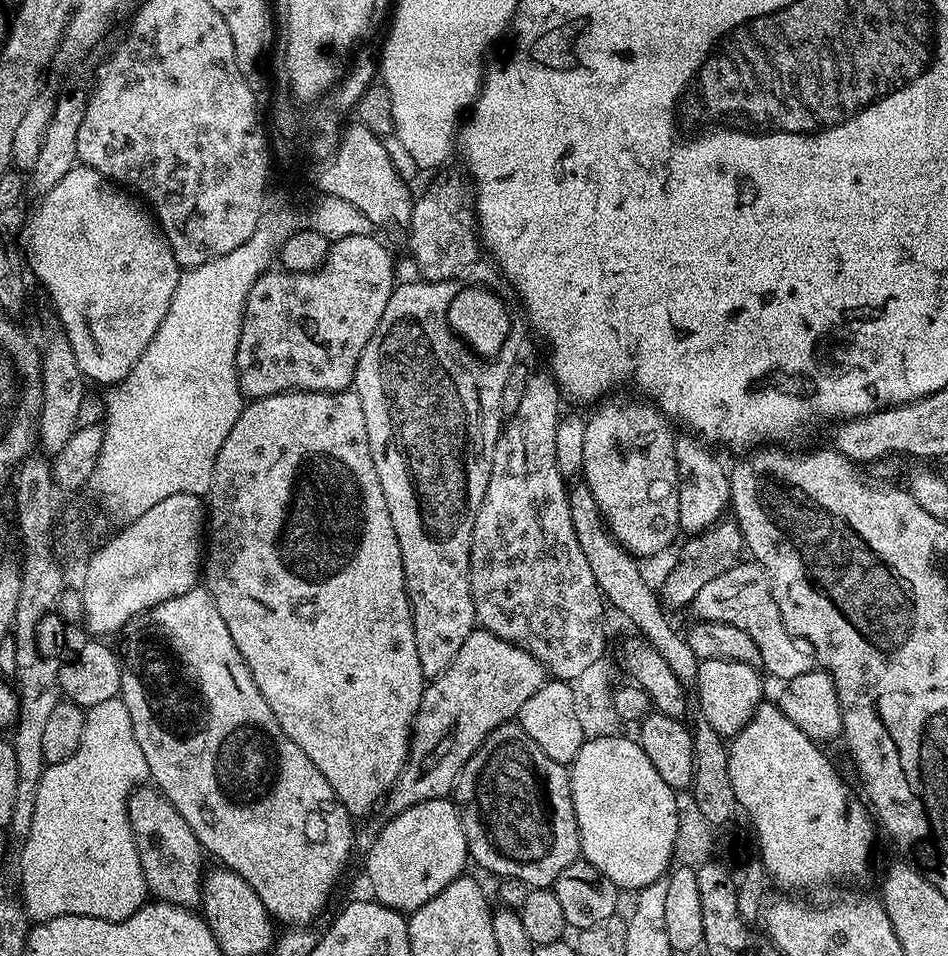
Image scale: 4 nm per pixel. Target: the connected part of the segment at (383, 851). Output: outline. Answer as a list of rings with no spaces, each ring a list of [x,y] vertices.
[[[451,799],[427,800],[395,813],[392,821],[381,830],[368,852],[368,884],[372,887],[371,895],[380,904],[392,908],[395,912],[411,914],[417,912],[426,902],[430,902],[450,882],[465,875],[464,863],[469,863],[468,839],[464,833],[464,823],[460,821],[460,809]]]

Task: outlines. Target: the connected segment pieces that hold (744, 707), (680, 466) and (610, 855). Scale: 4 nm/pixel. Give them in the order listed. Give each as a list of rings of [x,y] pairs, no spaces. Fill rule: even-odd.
[[[701,660],[696,666],[694,689],[700,699],[700,712],[703,723],[714,726],[722,737],[731,738],[745,728],[762,702],[764,684],[760,681],[757,669],[751,664],[730,660]]]
[[[680,434],[675,437],[676,469],[680,485],[678,486],[678,522],[680,532],[685,537],[697,536],[699,532],[706,532],[709,528],[721,523],[720,516],[729,507],[732,495],[730,494],[730,475],[727,467],[720,465],[720,460],[707,448],[709,445],[703,439],[692,434]]]
[[[622,735],[585,739],[582,750],[578,750],[576,759],[570,765],[570,775],[583,859],[606,874],[606,878],[610,878],[610,882],[614,882],[620,890],[639,890],[661,879],[674,860],[680,825],[680,813],[676,810],[677,793],[662,782],[658,770],[654,770],[654,765],[650,763],[650,758],[646,758],[639,743]]]

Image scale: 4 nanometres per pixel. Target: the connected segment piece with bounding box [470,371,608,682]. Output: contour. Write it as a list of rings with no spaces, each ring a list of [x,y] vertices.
[[[533,371],[526,382],[526,390],[522,402],[518,405],[517,412],[507,417],[506,423],[500,429],[500,437],[496,440],[494,450],[494,462],[490,470],[490,482],[486,486],[486,494],[478,506],[478,518],[474,518],[474,534],[470,542],[470,590],[474,598],[474,610],[479,627],[485,632],[493,632],[498,638],[508,640],[512,644],[524,648],[538,662],[544,664],[545,669],[555,679],[565,682],[585,672],[594,662],[605,659],[604,647],[608,644],[608,636],[604,633],[604,608],[606,601],[600,591],[598,582],[594,578],[594,570],[590,570],[590,562],[586,562],[586,554],[582,554],[582,546],[578,546],[578,534],[574,534],[574,522],[570,522],[570,506],[568,505],[568,488],[566,477],[558,470],[556,461],[556,447],[554,446],[554,434],[558,422],[562,418],[560,412],[560,400],[562,393],[556,387],[556,381],[552,379],[547,371]]]

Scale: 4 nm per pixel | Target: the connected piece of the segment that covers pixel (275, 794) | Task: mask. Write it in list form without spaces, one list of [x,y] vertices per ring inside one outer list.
[[[195,586],[194,588],[180,594],[178,597],[170,598],[160,605],[146,609],[145,612],[134,617],[119,633],[120,648],[118,647],[118,655],[120,658],[120,695],[119,699],[123,700],[126,710],[130,710],[130,722],[134,726],[134,738],[138,738],[138,746],[142,746],[142,754],[146,754],[146,766],[148,767],[148,776],[151,783],[163,792],[164,797],[176,807],[182,814],[182,818],[186,818],[186,822],[190,826],[190,830],[194,830],[194,834],[198,838],[200,847],[204,849],[209,857],[217,856],[219,863],[225,868],[229,868],[232,872],[237,872],[244,881],[254,890],[254,894],[258,894],[258,898],[262,898],[262,906],[266,906],[269,916],[280,920],[284,926],[308,926],[311,920],[316,920],[324,912],[324,907],[328,904],[328,899],[332,896],[332,891],[336,888],[336,883],[340,880],[340,875],[344,872],[344,867],[348,864],[348,859],[352,856],[352,824],[354,817],[346,810],[346,806],[342,806],[340,799],[334,794],[334,790],[330,786],[330,782],[326,782],[326,778],[322,778],[322,770],[318,770],[318,766],[314,766],[314,762],[310,762],[310,758],[306,758],[306,754],[302,754],[302,750],[298,750],[298,746],[294,746],[294,742],[290,742],[290,738],[286,738],[286,734],[282,730],[282,726],[278,726],[278,718],[274,718],[274,710],[270,710],[270,706],[266,706],[266,698],[262,698],[262,690],[258,690],[258,682],[254,682],[254,678],[250,674],[250,666],[246,666],[246,662],[242,658],[242,654],[238,650],[238,646],[234,646],[234,638],[230,638],[230,630],[226,630],[226,622],[222,622],[222,614],[218,614],[218,606],[214,606],[214,598],[209,594],[207,588],[203,586]]]

